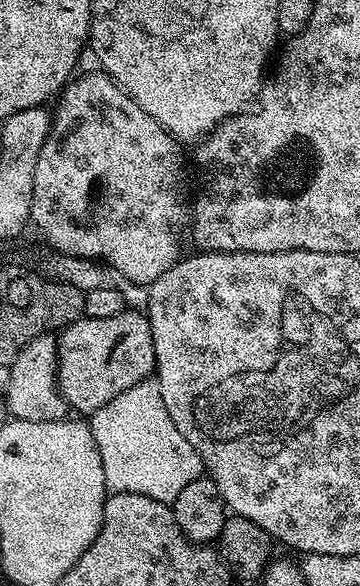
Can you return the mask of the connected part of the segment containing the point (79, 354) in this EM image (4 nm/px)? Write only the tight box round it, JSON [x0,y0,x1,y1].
[57,308,156,416]

